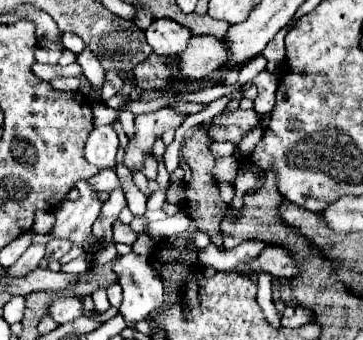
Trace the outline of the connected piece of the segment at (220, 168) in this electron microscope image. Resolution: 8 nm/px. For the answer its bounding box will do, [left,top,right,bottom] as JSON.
[211,156,237,186]

